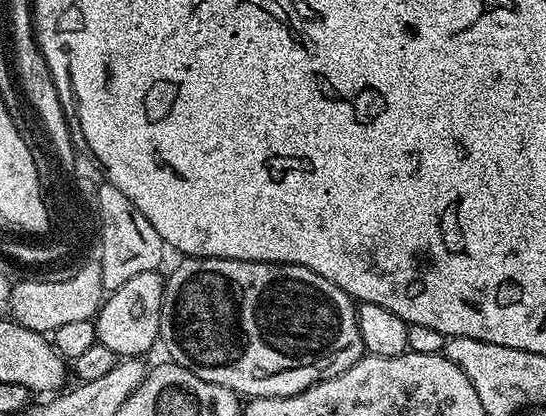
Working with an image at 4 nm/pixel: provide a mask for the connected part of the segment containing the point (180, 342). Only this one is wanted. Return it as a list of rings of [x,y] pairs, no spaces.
[[[185,257],[180,261],[182,263],[165,279],[159,339],[163,347],[165,343],[165,351],[169,354],[166,356],[180,367],[191,369],[191,373],[195,373],[195,377],[199,377],[203,381],[211,381],[211,385],[223,385],[227,389],[231,389],[238,397],[256,397],[258,399],[291,397],[311,385],[322,383],[324,379],[330,379],[351,369],[351,365],[355,365],[355,361],[359,361],[361,356],[366,354],[363,337],[359,333],[358,304],[347,292],[339,289],[339,285],[331,285],[331,281],[327,281],[327,277],[319,277],[319,273],[315,273],[303,265],[291,265],[290,263],[256,263],[238,259],[203,259],[200,257]]]

